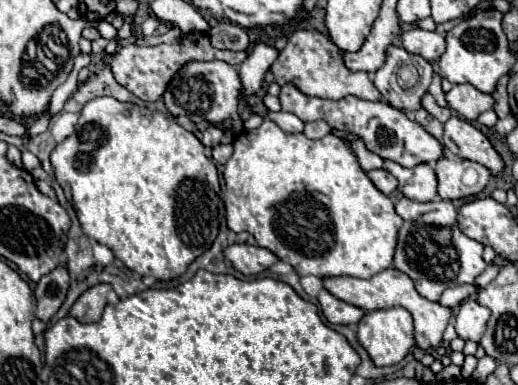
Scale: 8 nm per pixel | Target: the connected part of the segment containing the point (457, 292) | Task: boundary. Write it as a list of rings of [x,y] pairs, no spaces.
[[[456,285],[456,287],[452,287],[452,289],[446,289],[444,293],[442,293],[442,299],[440,299],[440,303],[442,305],[448,305],[448,307],[456,307],[456,305],[460,305],[464,299],[468,299],[468,297],[474,297],[476,295],[476,291],[478,291],[478,287],[476,285]]]

